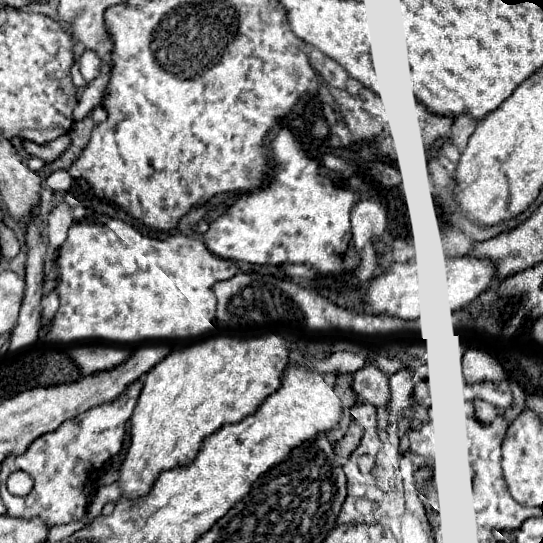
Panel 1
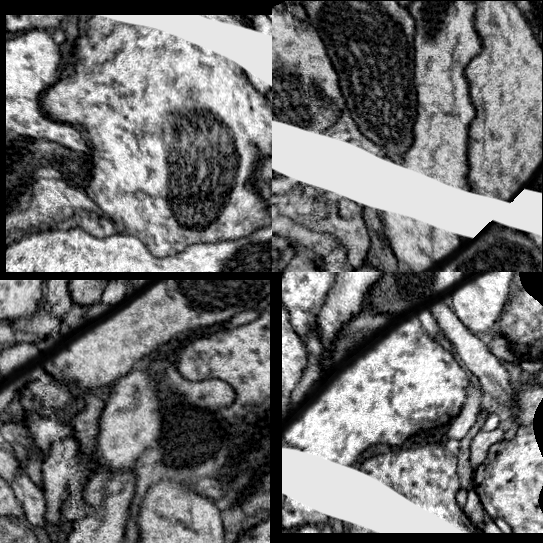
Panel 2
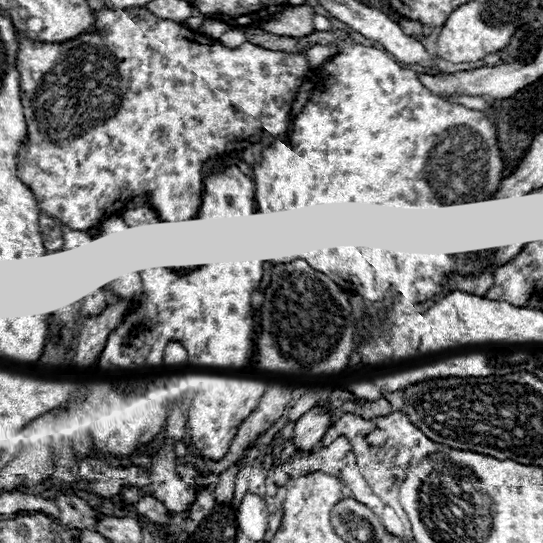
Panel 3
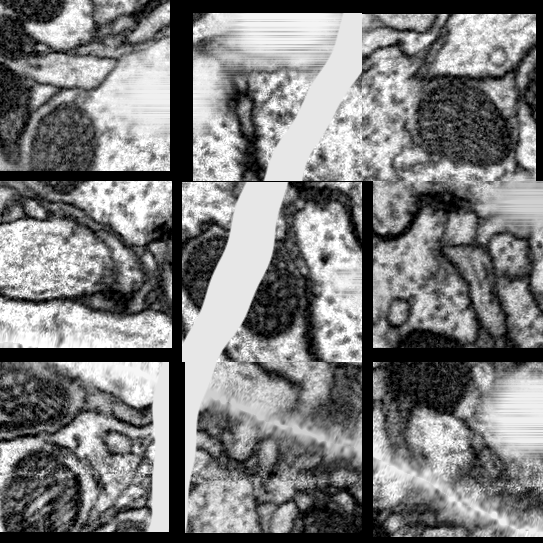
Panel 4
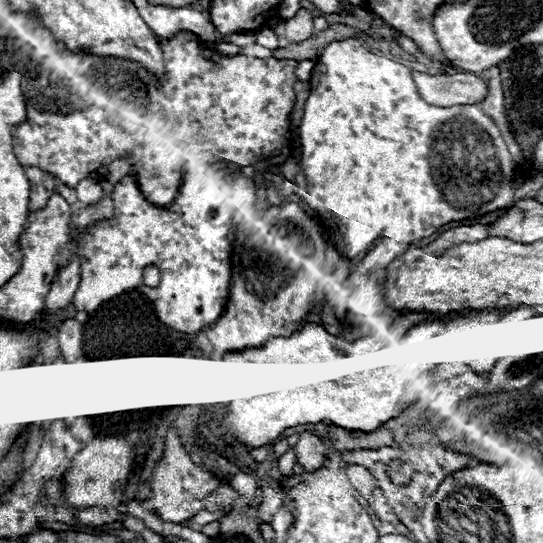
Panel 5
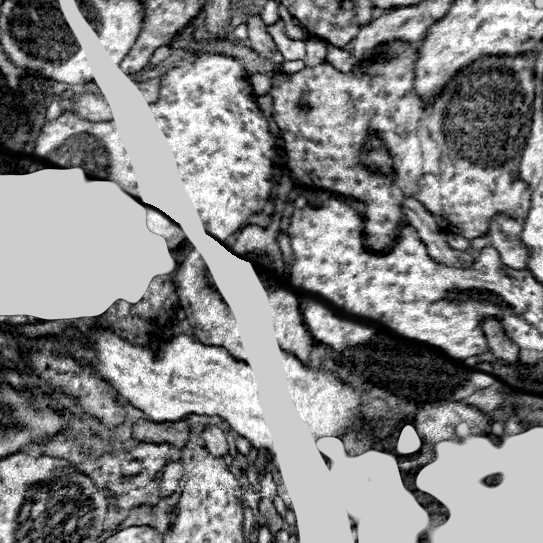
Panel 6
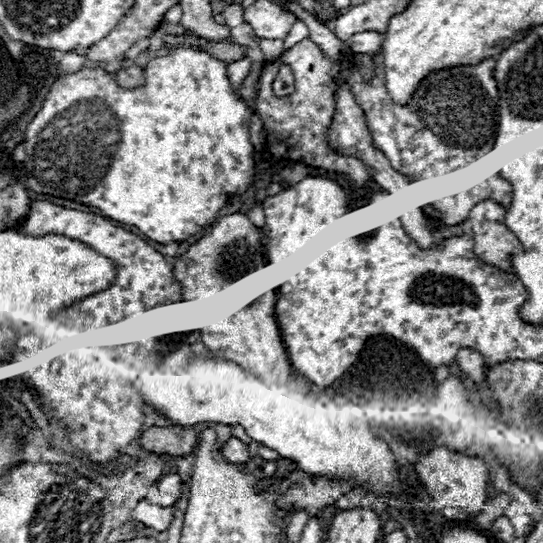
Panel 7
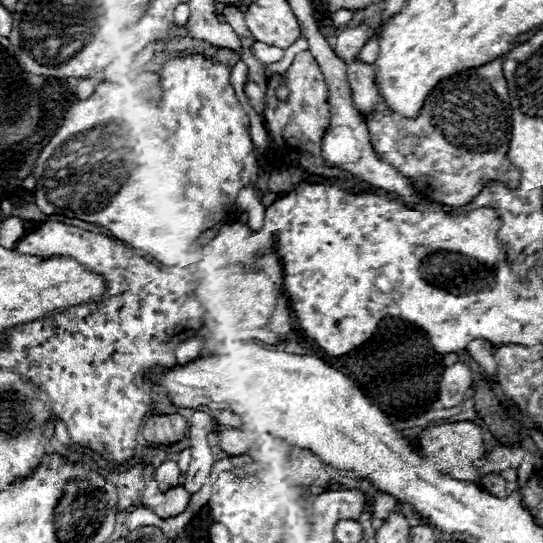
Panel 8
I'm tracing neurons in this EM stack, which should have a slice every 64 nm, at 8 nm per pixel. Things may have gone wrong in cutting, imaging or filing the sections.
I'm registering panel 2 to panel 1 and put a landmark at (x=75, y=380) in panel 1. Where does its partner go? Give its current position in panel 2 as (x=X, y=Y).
(x=365, y=312)

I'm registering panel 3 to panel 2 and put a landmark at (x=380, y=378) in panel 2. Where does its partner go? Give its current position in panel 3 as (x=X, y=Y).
(x=372, y=147)

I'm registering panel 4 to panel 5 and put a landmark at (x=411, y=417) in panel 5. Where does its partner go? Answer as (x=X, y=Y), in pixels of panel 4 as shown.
(x=87, y=391)

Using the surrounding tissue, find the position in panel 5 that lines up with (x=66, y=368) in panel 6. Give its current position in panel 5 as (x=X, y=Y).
(x=474, y=391)

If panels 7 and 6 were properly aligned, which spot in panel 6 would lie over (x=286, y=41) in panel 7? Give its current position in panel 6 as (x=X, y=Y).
(x=302, y=61)

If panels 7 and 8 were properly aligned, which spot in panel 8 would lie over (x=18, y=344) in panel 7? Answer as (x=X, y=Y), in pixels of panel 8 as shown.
(x=25, y=343)

